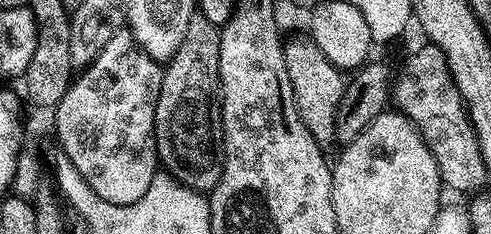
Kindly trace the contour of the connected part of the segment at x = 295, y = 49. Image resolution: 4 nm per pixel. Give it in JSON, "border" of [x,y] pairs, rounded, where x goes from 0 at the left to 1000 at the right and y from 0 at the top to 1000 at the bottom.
{"border":[[[633,154],[595,158],[576,179],[578,248],[582,252],[582,321],[591,321],[591,372],[599,372],[599,440],[607,457],[607,491],[615,526],[640,577],[640,594],[654,611],[666,611],[686,573],[686,500],[692,462],[692,427],[699,415],[705,368],[705,329],[695,299],[684,291],[664,235],[648,201],[648,184],[635,175]]]}

